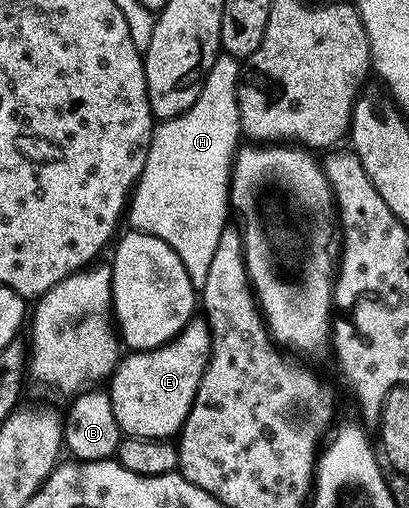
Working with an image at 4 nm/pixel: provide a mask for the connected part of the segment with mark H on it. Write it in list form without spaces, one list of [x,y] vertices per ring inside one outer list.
[[[219,55],[216,63],[212,63],[212,71],[206,76],[204,87],[200,91],[200,99],[185,113],[171,121],[161,122],[155,128],[153,138],[145,154],[146,166],[142,172],[142,182],[135,188],[132,200],[128,205],[128,221],[140,233],[156,235],[156,239],[164,239],[164,243],[175,247],[181,246],[181,241],[190,245],[198,245],[202,241],[202,233],[198,229],[182,229],[182,201],[190,197],[194,205],[202,205],[207,201],[214,205],[223,200],[222,185],[229,186],[236,173],[236,158],[240,152],[238,144],[244,141],[242,132],[242,116],[238,106],[238,88],[242,86],[244,72],[243,62]]]

